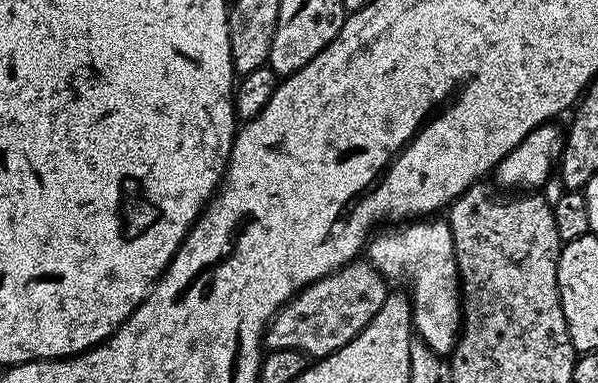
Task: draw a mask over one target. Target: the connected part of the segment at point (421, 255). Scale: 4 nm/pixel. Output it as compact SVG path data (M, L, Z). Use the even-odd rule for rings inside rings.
M410 220L397 228L383 229L383 234L369 243L368 258L383 278L407 278L410 281L412 326L417 337L433 354L448 356L454 351L462 328L462 292L450 223L434 221L438 220Z

